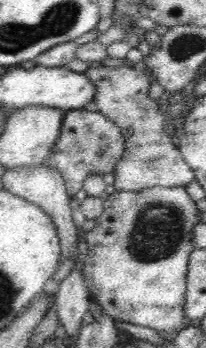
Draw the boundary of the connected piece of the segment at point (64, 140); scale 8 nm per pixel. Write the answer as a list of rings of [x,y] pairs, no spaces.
[[[72,109],[65,111],[60,135],[44,158],[42,164],[56,168],[66,184],[66,192],[70,199],[83,189],[83,181],[90,174],[104,174],[114,171],[125,150],[125,139],[121,129],[99,111]]]

